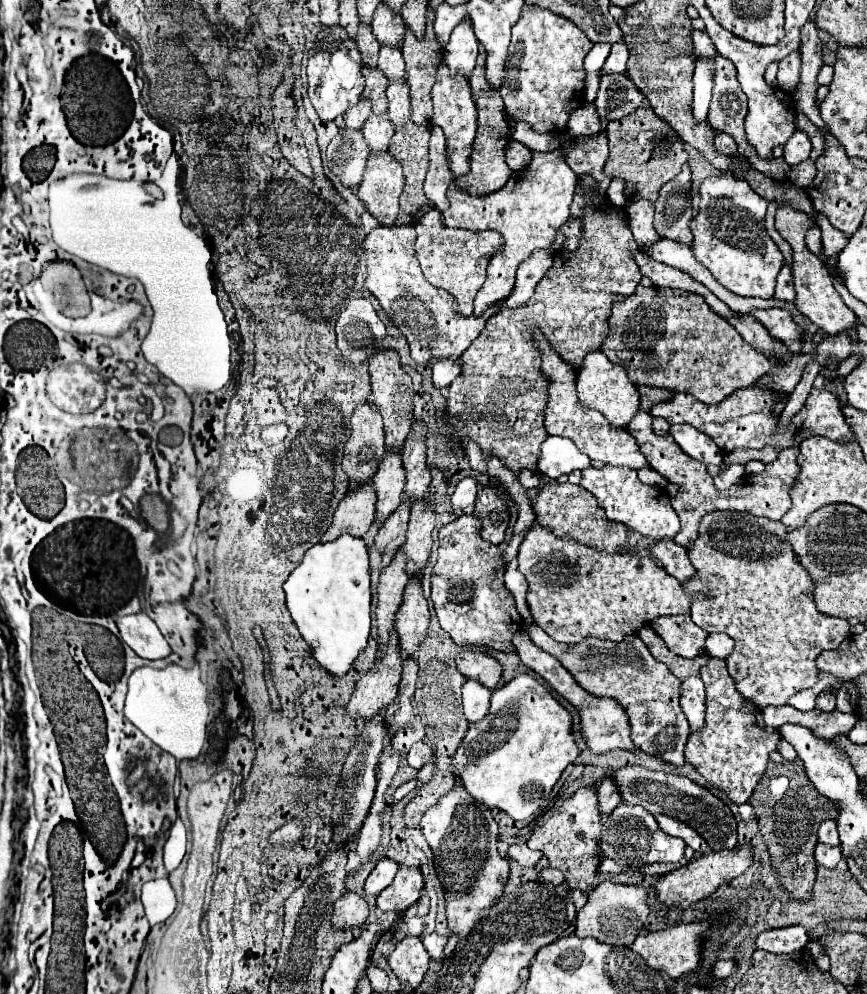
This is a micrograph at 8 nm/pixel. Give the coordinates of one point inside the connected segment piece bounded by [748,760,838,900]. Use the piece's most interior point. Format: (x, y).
(789, 819)

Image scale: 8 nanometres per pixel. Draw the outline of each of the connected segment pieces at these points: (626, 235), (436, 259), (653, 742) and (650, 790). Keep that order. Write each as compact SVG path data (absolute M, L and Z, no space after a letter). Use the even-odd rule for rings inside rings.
M610 206L606 212L588 210L588 212L584 214L582 222L584 222L584 234L582 234L580 248L578 248L576 252L554 252L554 264L552 264L552 268L550 268L550 270L546 272L546 276L538 282L534 296L532 296L526 304L522 304L522 308L502 308L502 312L494 312L494 316L490 316L490 320L486 322L486 328L482 330L482 334L480 334L480 336L470 344L470 348L462 354L462 362L464 362L464 364L462 364L462 372L460 372L460 376L450 384L450 394L448 394L448 400L446 400L446 434L454 434L454 438L456 438L458 442L462 442L464 438L476 440L484 450L490 450L490 454L498 456L516 476L518 476L520 470L524 470L524 468L536 470L536 458L538 458L538 454L540 454L540 446L542 446L542 442L548 438L546 428L544 428L544 408L546 408L546 386L548 386L548 382L546 382L546 378L542 376L542 370L540 370L542 360L540 360L538 348L536 348L534 342L532 342L532 330L534 330L534 328L540 328L540 330L544 332L544 336L554 344L554 348L558 350L558 354L560 354L568 364L574 364L574 368L578 368L578 366L582 364L584 356L586 356L588 352L600 350L602 340L608 336L608 316L610 316L610 308L612 308L612 302L614 302L614 294L630 296L635 292L637 286L640 284L640 278L642 278L642 274L640 274L636 262L634 262L632 256L630 256L634 250L638 250L638 246L636 246L636 242L634 242L634 236L632 236L632 232L630 232L630 228L628 228L628 222L626 222L626 214L624 214L622 210L618 210L618 208L614 208L614 206Z
M430 210L416 224L416 256L422 266L424 278L456 300L460 316L472 316L472 302L476 292L482 288L486 278L486 266L494 250L502 248L502 236L498 232L470 232L460 228L446 228L442 224L440 212Z
M532 624L528 626L528 636L544 652L556 656L586 692L600 698L614 698L626 708L636 748L652 756L660 756L674 766L686 762L684 746L688 740L688 722L678 702L678 686L682 682L666 668L666 664L658 662L650 654L636 634L626 636L622 642L586 638L580 644L560 644L538 628L538 624Z
M624 766L614 772L614 778L626 804L642 804L654 816L666 814L666 816L682 820L684 824L694 828L708 842L712 850L736 846L736 820L732 810L718 796L698 786L690 778L680 774L652 772L642 766Z

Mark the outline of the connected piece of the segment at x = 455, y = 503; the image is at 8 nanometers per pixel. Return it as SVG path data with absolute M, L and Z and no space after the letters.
M464 478L452 494L452 508L460 510L460 512L468 512L468 508L476 500L476 492L478 492L478 480Z

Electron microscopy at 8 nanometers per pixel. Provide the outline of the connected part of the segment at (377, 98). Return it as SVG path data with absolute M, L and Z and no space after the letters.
M362 66L362 72L364 72L364 80L366 80L366 88L364 88L362 96L366 100L370 100L372 112L376 112L376 114L386 112L386 108L388 108L388 100L386 100L386 94L384 94L384 90L388 86L386 76L382 76L380 70L366 68L366 66Z

